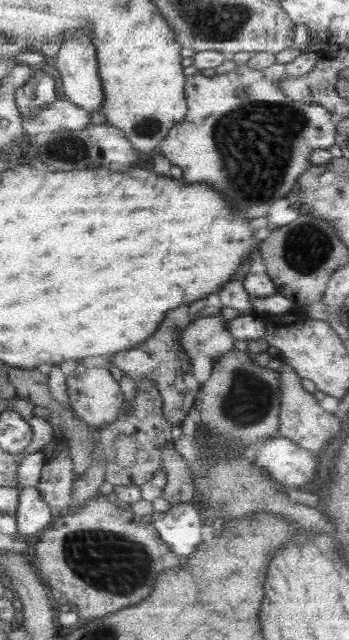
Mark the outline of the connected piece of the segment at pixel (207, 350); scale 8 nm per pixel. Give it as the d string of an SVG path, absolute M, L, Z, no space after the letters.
M221 311L211 316L197 316L182 332L183 349L187 351L190 363L193 363L195 355L206 355L214 365L221 355L235 349L235 337L229 333Z

